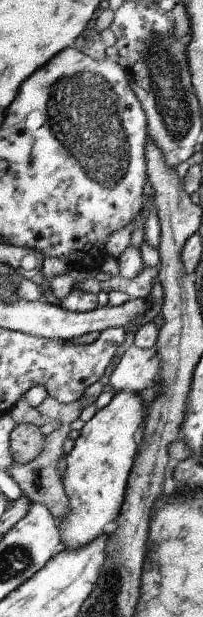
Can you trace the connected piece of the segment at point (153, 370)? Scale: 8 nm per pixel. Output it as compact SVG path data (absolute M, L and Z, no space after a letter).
M134 344L126 348L120 353L120 357L116 366L109 374L109 385L116 392L136 392L140 393L141 390L153 388L157 382L159 372L159 356L152 349L142 350L136 348Z

